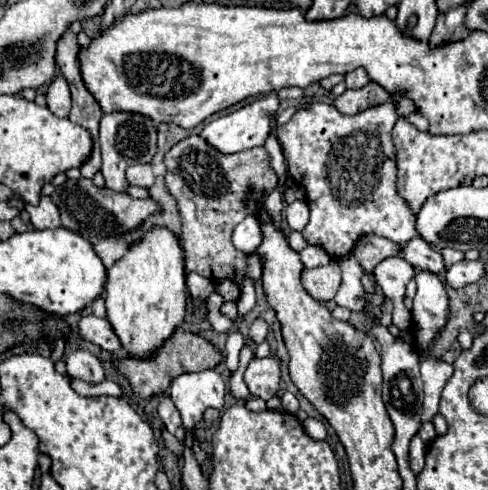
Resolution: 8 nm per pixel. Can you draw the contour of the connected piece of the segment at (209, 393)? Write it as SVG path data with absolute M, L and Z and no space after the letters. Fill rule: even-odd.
M216 370L180 374L168 388L170 398L180 410L184 428L192 430L202 420L206 408L222 408L226 384Z

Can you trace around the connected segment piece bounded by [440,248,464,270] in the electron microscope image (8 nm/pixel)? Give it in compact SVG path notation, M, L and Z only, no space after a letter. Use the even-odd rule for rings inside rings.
M442 248L440 254L442 254L442 258L444 258L444 266L446 266L446 270L450 268L452 262L460 262L460 260L464 260L464 254L462 254L460 250L454 250L454 248Z

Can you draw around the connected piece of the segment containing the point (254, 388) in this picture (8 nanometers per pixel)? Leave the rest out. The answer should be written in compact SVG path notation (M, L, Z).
M270 354L266 358L254 356L244 372L244 382L252 396L258 396L262 400L270 400L278 396L280 358L276 354Z

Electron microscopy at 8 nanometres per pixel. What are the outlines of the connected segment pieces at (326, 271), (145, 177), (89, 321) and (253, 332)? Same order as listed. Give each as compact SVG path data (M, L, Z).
M330 262L326 266L302 272L302 286L318 302L332 300L340 288L340 280L342 278L340 278L338 262Z
M150 164L128 166L126 180L128 180L128 184L142 186L142 188L150 188L150 186L154 184L154 172L152 172L152 166L150 166Z
M96 316L80 318L80 334L106 352L114 354L122 350L122 344L106 318L96 318Z
M256 318L256 320L252 322L252 326L250 326L250 338L252 338L256 344L260 344L266 336L268 336L268 324L266 324L262 318Z

